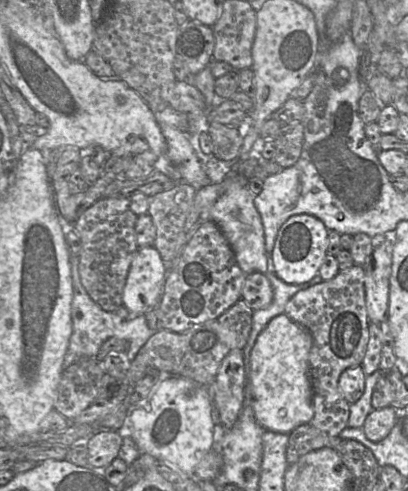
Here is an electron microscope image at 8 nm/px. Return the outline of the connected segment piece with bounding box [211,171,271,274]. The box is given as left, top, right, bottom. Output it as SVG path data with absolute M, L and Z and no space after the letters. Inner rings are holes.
M232 171L232 174L228 176L228 187L214 205L211 216L229 241L245 274L254 272L267 274L271 255L266 250L264 226L255 205L255 198L256 195L249 187L249 180Z

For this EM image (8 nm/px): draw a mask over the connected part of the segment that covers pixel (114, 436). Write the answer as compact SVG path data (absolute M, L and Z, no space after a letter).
M98 430L87 440L88 461L98 469L106 469L119 457L123 436L118 431Z

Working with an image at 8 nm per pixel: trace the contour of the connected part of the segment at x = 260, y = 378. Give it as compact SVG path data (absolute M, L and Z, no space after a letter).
M284 312L274 317L259 334L251 353L252 406L266 431L289 434L314 417L314 389L311 379L311 333Z

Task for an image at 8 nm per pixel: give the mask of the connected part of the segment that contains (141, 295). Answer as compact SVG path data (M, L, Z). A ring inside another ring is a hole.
M155 246L139 248L128 272L123 293L124 306L138 315L145 315L150 309L156 309L161 302L168 272L168 265Z

